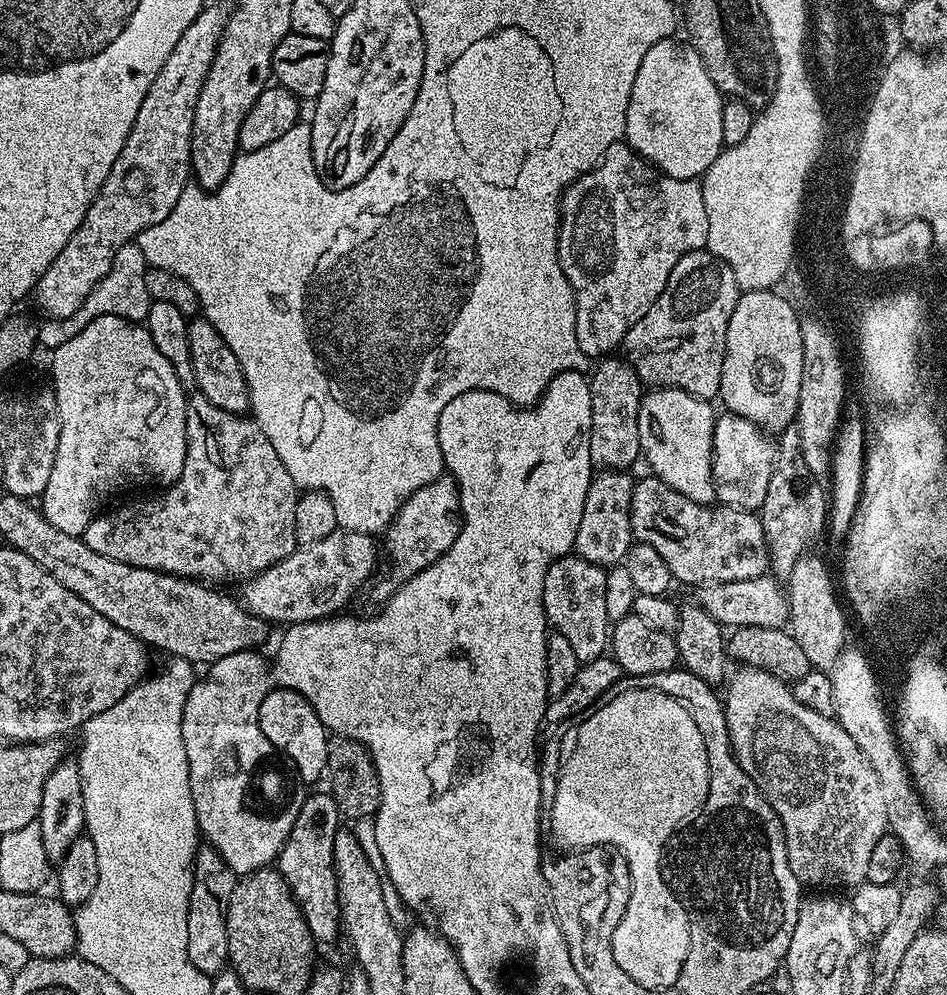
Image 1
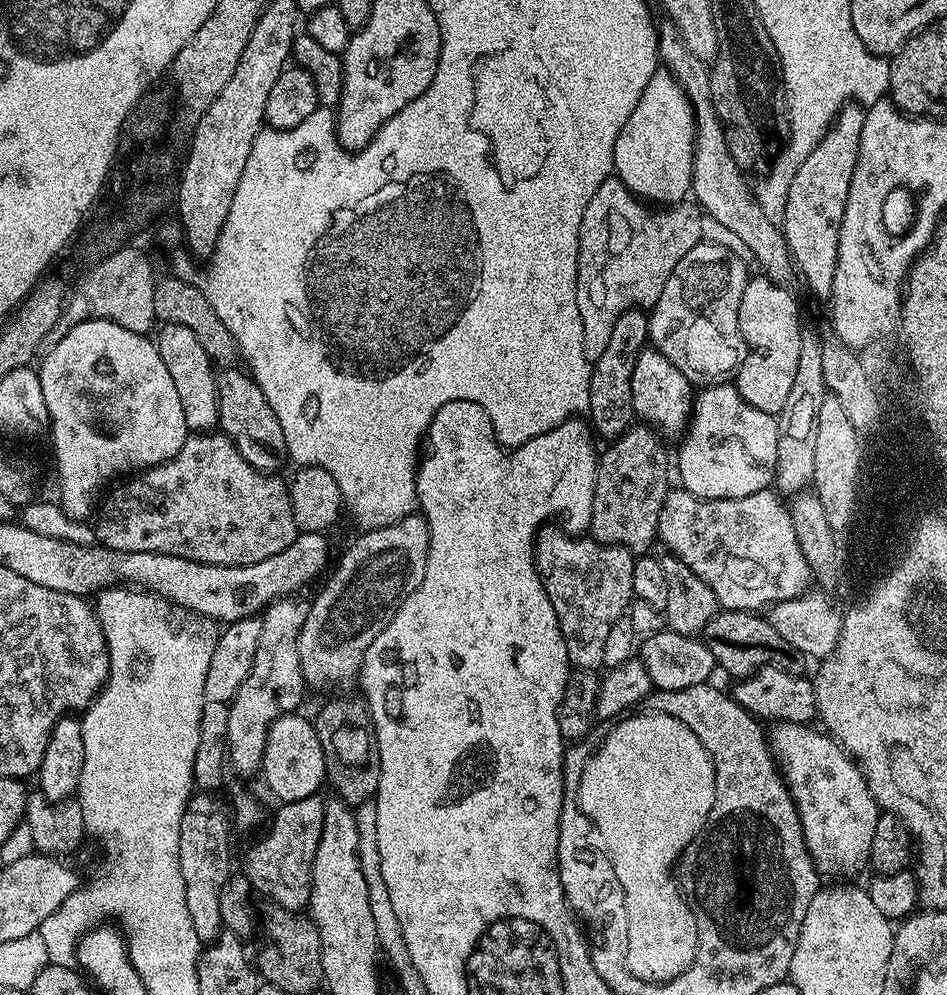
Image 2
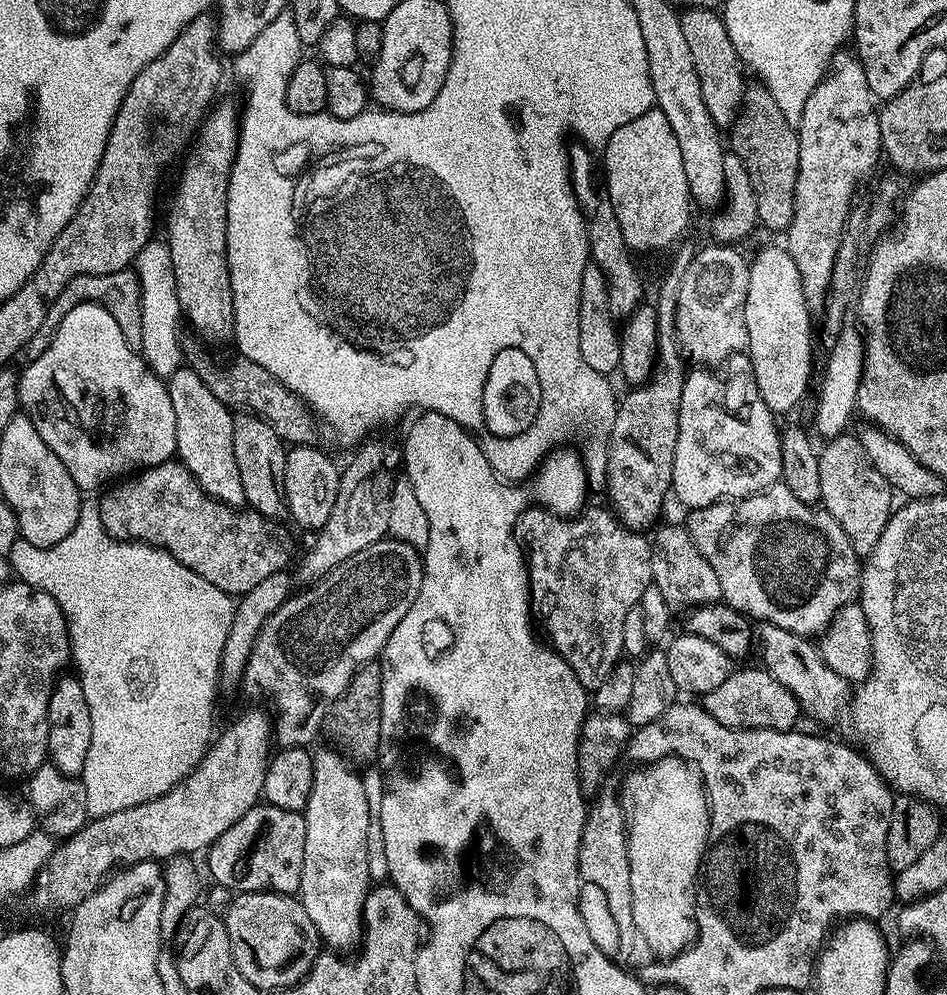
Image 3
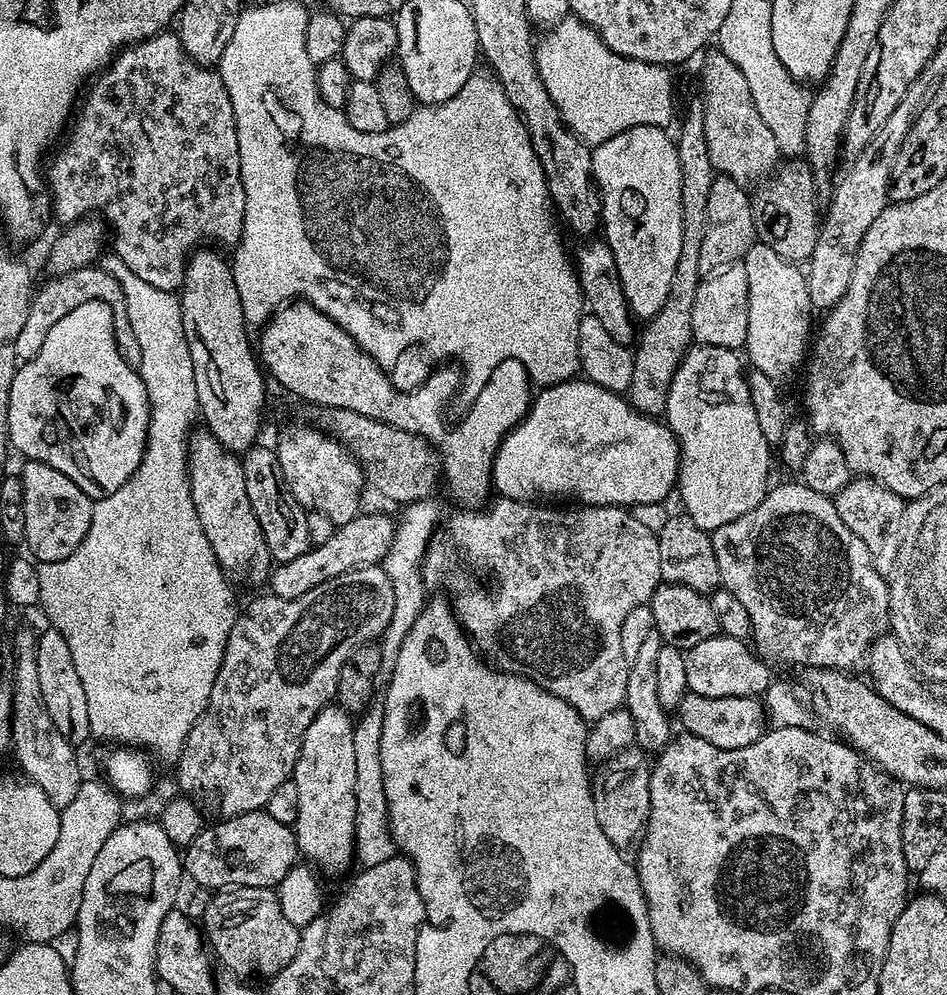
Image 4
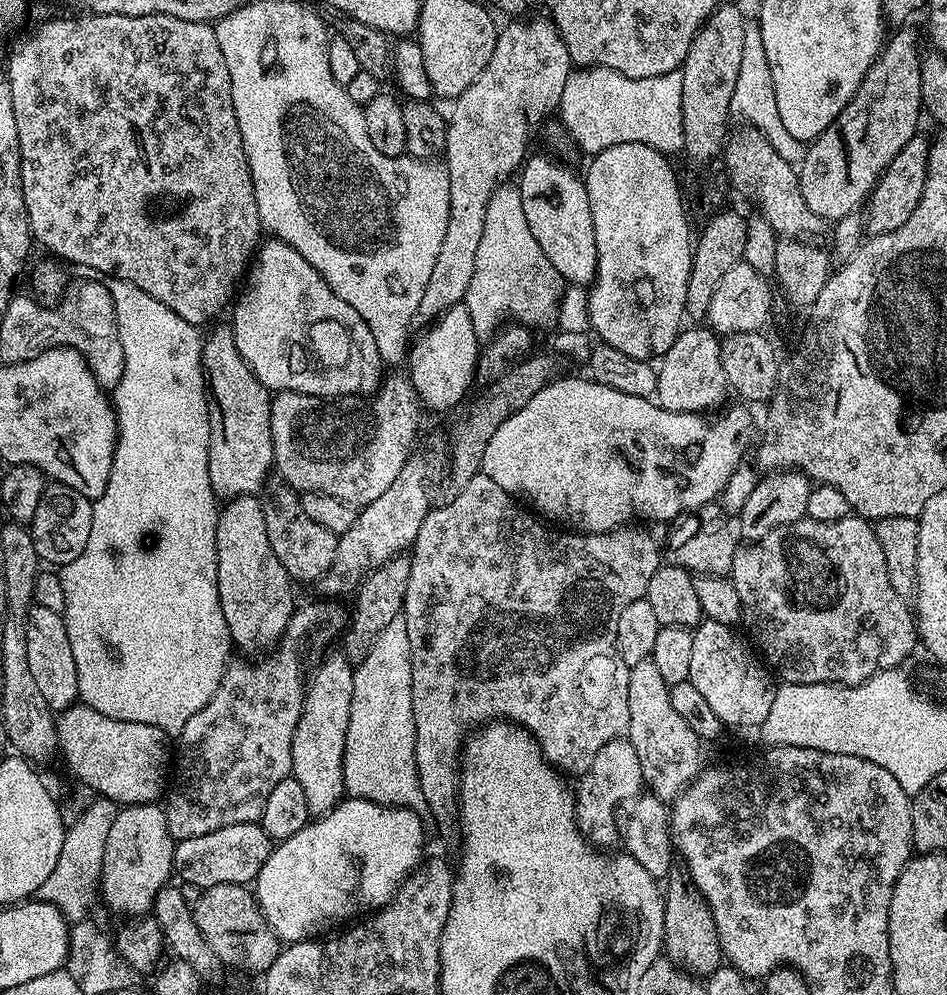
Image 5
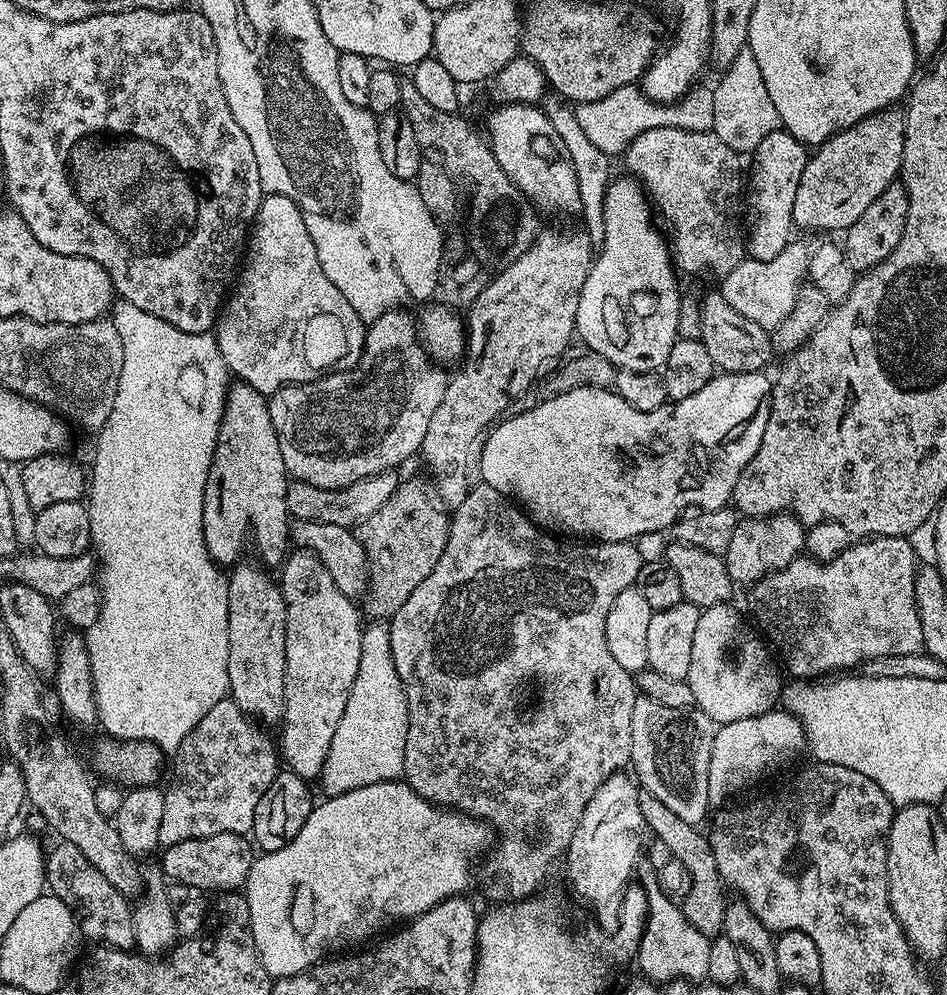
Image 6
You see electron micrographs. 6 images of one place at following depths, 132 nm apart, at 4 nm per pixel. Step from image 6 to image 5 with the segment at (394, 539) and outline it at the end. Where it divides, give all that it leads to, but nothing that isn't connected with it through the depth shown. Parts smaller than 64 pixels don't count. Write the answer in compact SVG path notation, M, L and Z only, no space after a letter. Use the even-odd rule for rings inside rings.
M407 555L395 556L393 560L387 560L382 566L374 569L356 589L356 601L353 602L352 608L350 604L348 623L342 633L342 655L348 659L349 664L361 664L366 654L370 654L370 646L374 646L378 634L382 634L382 630L386 630L386 626L390 626L390 622L394 622L401 615L411 565L412 561Z

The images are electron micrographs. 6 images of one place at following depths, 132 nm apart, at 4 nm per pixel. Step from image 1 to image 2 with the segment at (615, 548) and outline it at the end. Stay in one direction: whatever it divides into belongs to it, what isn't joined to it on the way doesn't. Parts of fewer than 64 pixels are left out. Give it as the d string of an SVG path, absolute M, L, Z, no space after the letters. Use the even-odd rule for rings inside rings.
M647 426L627 428L618 439L611 441L608 448L599 453L594 482L594 510L590 518L591 539L603 544L628 548L634 554L644 554L653 543L657 543L658 518L662 514L662 502L670 491L668 484L668 460L660 449L661 437Z

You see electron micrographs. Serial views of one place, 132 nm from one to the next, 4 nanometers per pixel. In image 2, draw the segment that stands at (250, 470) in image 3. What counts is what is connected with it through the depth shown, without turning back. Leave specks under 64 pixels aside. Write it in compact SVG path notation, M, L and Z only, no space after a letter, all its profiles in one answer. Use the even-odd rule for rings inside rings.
M236 366L217 371L216 389L219 431L232 439L238 454L242 454L242 458L246 458L250 466L254 466L259 472L279 473L279 468L288 460L286 438L282 434L282 422L274 418L274 410L270 410L270 402L266 402L266 394L262 394L262 390L247 371L239 372Z

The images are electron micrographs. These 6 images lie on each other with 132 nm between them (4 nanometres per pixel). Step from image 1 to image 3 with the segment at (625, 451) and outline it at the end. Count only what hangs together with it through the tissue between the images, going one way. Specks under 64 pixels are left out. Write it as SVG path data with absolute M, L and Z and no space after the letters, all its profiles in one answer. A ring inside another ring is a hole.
M572 142L567 145L568 172L572 175L572 189L576 195L576 201L580 203L588 222L588 255L591 263L602 270L605 280L608 281L608 305L613 321L623 322L628 315L645 303L644 280L636 269L633 253L628 243L622 238L622 230L618 226L618 218L614 210L606 203L602 195L602 188L596 185L598 180L598 160L583 143Z

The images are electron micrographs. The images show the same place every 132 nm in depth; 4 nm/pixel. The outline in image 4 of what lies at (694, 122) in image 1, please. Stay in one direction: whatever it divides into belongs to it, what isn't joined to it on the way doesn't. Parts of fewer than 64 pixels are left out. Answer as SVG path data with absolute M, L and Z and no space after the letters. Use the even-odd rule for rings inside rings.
M655 122L647 124L639 124L638 126L630 126L630 130L622 130L622 134L614 134L614 138L610 138L606 142L595 145L592 148L592 176L596 179L596 186L600 190L600 218L602 221L602 239L605 244L610 246L610 250L614 254L614 262L618 266L618 278L622 286L622 294L626 294L626 302L630 306L633 317L637 321L647 322L652 319L654 314L658 314L658 310L662 310L662 302L666 302L666 294L670 294L670 282L674 282L674 270L678 270L678 254L682 254L682 170L678 166L678 150L676 149L676 141L673 133L668 133L667 127L661 126Z

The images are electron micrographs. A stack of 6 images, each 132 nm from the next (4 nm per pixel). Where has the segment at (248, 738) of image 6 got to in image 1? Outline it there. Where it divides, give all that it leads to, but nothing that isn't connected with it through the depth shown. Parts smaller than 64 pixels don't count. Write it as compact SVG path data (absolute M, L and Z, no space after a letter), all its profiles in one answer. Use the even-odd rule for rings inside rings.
M441 474L434 482L422 486L422 490L414 490L386 529L388 572L381 571L367 589L369 598L376 606L383 605L400 585L426 570L426 566L441 560L446 550L454 546L454 538L458 538L461 523L460 491L451 474Z

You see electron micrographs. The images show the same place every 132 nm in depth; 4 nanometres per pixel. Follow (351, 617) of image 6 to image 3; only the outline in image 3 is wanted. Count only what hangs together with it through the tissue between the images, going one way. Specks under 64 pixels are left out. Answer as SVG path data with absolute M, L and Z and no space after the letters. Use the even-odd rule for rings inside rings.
M331 746L315 749L312 765L314 782L303 810L306 846L298 899L329 949L355 949L364 934L364 903L372 880L366 863L366 826L370 826L366 786L363 775Z

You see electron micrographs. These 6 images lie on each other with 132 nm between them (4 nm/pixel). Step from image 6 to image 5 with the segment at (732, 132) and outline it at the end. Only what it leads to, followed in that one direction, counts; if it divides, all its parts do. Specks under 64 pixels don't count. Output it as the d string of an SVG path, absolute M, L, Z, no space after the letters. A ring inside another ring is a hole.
M756 22L746 23L746 38L742 41L742 67L738 70L738 82L734 82L732 111L745 120L745 125L759 131L778 154L793 166L799 165L804 157L805 141L794 138L786 126L782 126L782 117L778 114L778 101L774 99L774 82L770 78L770 62L766 62L766 50L762 50L762 34Z

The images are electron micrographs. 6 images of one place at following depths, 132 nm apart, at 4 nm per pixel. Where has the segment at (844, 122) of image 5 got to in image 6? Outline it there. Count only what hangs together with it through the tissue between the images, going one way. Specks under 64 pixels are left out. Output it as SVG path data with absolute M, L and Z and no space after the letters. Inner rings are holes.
M885 108L831 136L812 153L794 198L793 225L804 230L845 231L900 173L905 122L903 111Z

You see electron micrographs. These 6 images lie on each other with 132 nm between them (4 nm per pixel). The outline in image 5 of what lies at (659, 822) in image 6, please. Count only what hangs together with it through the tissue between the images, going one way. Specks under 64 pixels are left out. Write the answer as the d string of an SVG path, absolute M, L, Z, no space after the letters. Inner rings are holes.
M673 871L667 884L664 898L663 955L685 972L691 972L697 978L706 978L714 970L722 967L720 939L714 926L712 912L708 909L704 897L696 891L696 886L687 871Z

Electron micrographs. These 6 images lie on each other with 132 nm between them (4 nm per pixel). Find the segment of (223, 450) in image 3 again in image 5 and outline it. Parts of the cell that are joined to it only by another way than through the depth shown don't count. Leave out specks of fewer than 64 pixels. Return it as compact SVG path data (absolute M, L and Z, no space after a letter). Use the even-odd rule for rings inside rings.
M259 495L236 496L220 508L216 527L216 561L218 602L222 606L222 618L226 618L228 636L237 649L240 647L248 655L245 657L259 657L275 648L294 611L294 603L292 604L294 581L286 574L286 566L282 566L282 562L278 562L278 558L274 555L270 538L266 538L266 514Z

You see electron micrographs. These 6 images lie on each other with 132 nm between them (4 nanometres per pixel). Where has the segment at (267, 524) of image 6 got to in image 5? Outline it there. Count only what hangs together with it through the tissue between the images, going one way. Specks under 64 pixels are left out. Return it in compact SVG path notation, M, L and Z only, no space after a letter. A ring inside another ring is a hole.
M231 327L216 328L203 337L202 366L208 390L210 446L208 469L212 493L221 501L250 496L263 489L274 468L270 434L270 390L252 373L252 367L238 354Z

